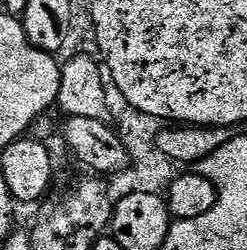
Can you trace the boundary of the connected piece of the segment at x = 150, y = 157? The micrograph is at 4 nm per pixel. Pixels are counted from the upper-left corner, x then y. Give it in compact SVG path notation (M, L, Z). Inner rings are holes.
M100 61L98 70L101 71L101 81L105 90L107 119L111 127L116 131L119 140L127 148L129 165L123 171L109 179L107 185L108 196L115 204L130 194L154 194L155 196L167 193L178 175L176 164L168 160L166 154L160 152L156 146L157 136L162 129L162 122L156 116L142 114L136 108L130 106L126 96L118 88L114 74L108 63Z

